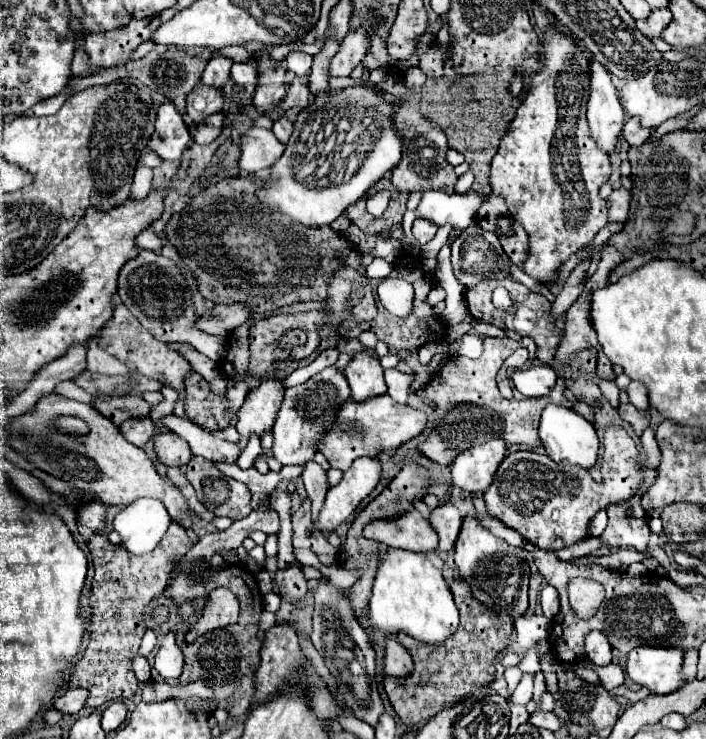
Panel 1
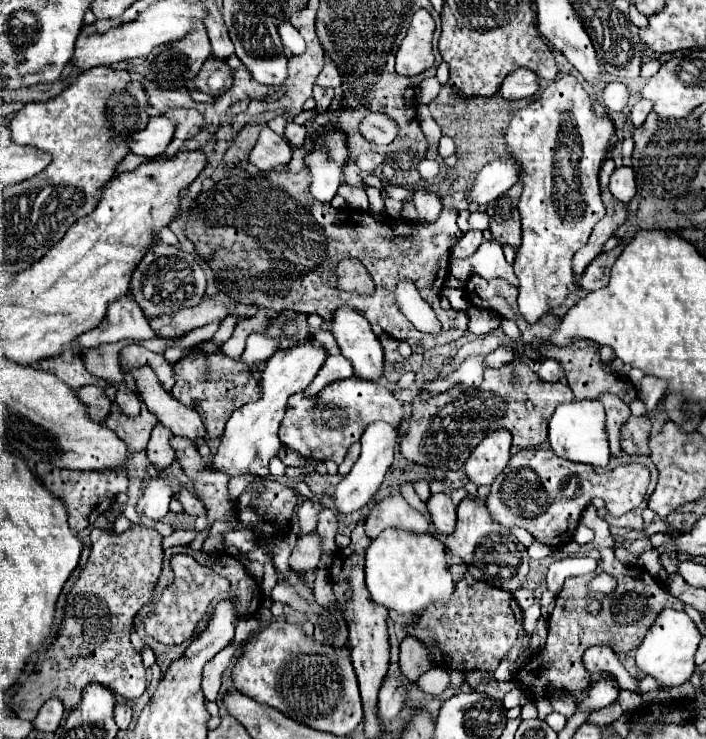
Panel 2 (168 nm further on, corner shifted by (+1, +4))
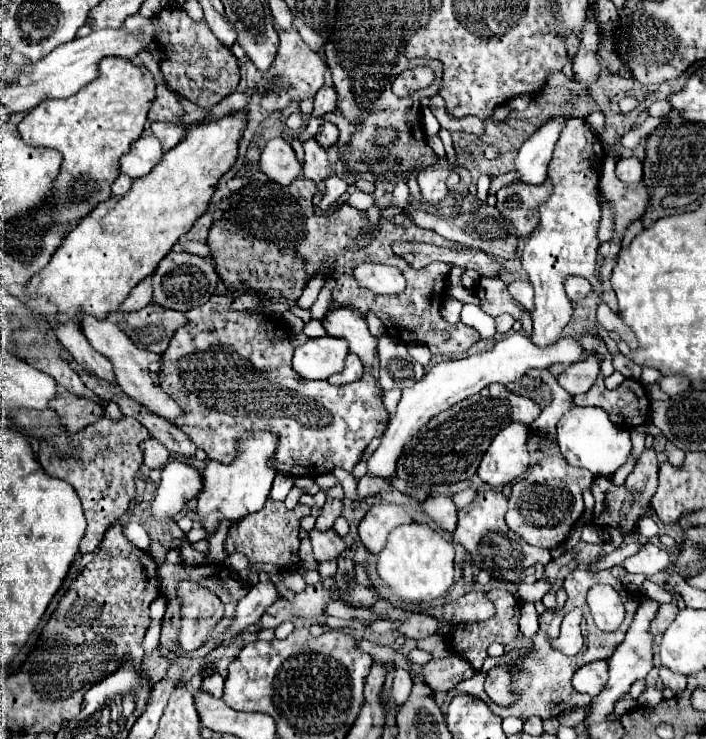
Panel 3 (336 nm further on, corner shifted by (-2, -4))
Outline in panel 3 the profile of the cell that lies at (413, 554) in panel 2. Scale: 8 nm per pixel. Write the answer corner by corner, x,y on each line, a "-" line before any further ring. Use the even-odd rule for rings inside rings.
409,523
409,525
401,525
389,533
387,545
379,553
377,573
383,579
383,583
389,587
389,591
393,595
397,595
401,601
405,601
405,603
435,603
453,585
453,559
455,559
455,549
453,549
451,541
443,539
437,531
433,531
425,523

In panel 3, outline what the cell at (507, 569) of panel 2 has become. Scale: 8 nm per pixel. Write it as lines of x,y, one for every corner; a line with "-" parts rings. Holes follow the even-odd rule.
481,489
477,491
477,497
471,505
459,511
459,523
453,533
453,543
463,545
473,563
485,571
489,571
497,579
505,579
511,583
519,583
523,571
535,563
547,565
551,561
551,555
547,549
537,549
529,543
525,543
515,531
511,531
505,523
507,513
507,497
499,491

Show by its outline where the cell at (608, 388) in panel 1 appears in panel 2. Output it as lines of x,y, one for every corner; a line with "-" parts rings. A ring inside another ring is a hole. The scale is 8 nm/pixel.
604,395
598,401
602,403
602,407
606,411
606,435
608,435
608,441
610,441
610,451
612,451
612,455
618,455
622,451
622,447
620,447
620,427
630,417
630,409
616,395

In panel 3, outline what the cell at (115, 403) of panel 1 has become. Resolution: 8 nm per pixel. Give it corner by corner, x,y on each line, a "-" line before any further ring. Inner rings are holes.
61,391
55,395
55,399
51,399
49,405
57,415
59,415
59,423
69,431
69,433
77,433
79,429
87,427
89,423
93,423
95,419
101,417
101,407
89,399
81,399
69,391

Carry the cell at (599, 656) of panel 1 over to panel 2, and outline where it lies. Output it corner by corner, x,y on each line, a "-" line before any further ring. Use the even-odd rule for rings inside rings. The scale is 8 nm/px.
590,647
584,653
584,667
588,671
605,671
614,675
620,683
620,687
624,690
639,692
637,680
626,671
624,665
618,661
618,657
614,655
614,651
610,651
610,647

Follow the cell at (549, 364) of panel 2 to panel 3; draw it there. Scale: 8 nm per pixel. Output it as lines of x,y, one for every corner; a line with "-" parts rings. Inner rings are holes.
595,353
593,355
587,355
583,361
577,361
573,365
569,365
559,377
559,385
569,391
571,395
579,395
579,393
587,393
595,379
599,377
599,365
601,365
603,357
597,357

